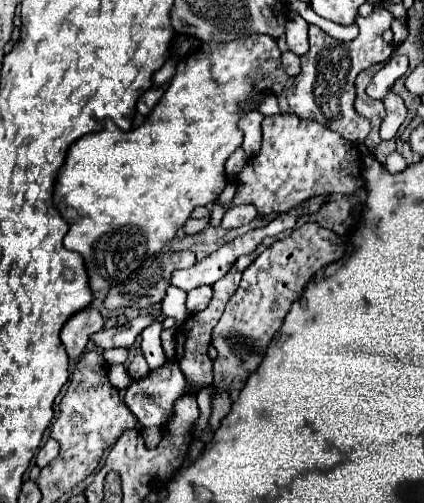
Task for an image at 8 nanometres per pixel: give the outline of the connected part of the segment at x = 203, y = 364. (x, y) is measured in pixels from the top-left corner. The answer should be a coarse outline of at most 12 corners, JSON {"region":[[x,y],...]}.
{"region":[[261,249],[243,257],[219,283],[205,311],[177,329],[177,361],[191,385],[213,383],[207,355],[211,331],[235,295],[243,271]]}

